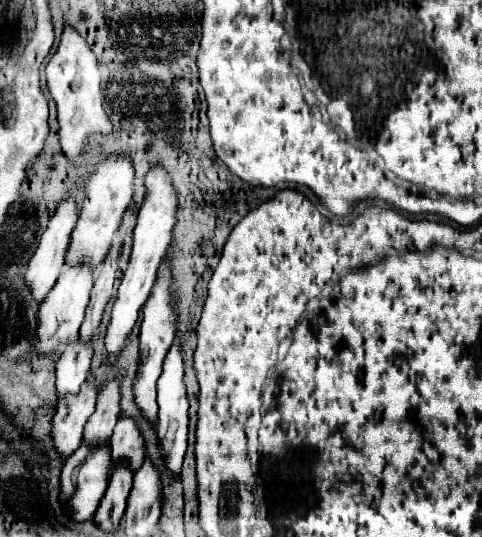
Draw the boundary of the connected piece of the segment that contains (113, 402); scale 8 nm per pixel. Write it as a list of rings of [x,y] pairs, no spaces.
[[[111,379],[109,383],[105,383],[97,397],[97,409],[85,425],[83,441],[89,447],[105,445],[111,437],[117,417],[119,417],[119,381]]]

